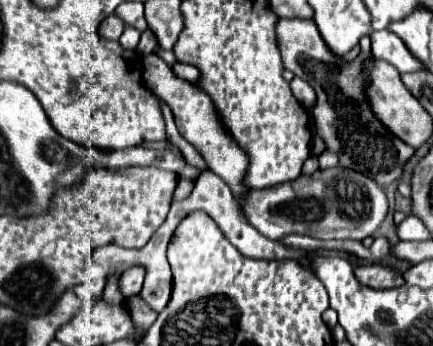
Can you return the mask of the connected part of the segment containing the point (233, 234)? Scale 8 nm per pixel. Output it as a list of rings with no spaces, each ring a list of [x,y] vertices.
[[[204,171],[204,173],[198,177],[198,181],[196,181],[192,193],[190,193],[186,199],[182,199],[182,201],[174,201],[172,205],[174,205],[172,209],[178,207],[178,223],[180,223],[188,213],[192,213],[192,211],[196,211],[196,209],[204,209],[204,211],[218,223],[220,231],[228,237],[228,241],[230,241],[242,255],[246,255],[246,257],[254,257],[254,259],[256,259],[256,257],[260,257],[260,259],[288,259],[288,257],[294,257],[294,259],[300,259],[302,255],[306,255],[306,251],[288,249],[288,247],[284,247],[280,241],[270,241],[270,239],[266,239],[264,235],[260,235],[260,233],[250,225],[248,217],[244,215],[244,211],[242,211],[238,199],[236,199],[236,197],[232,195],[232,191],[230,191],[230,187],[226,187],[226,183],[224,183],[218,175],[214,175],[212,171]]]

